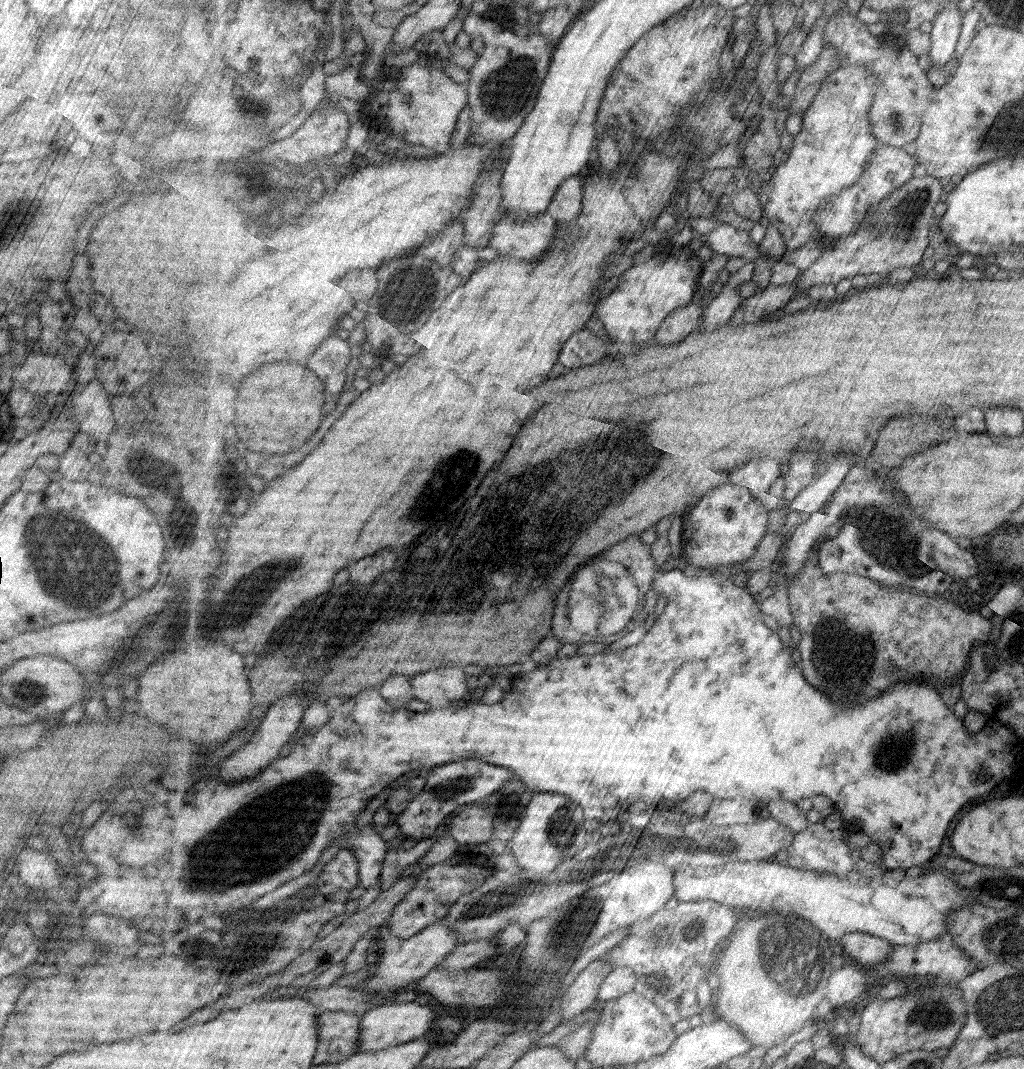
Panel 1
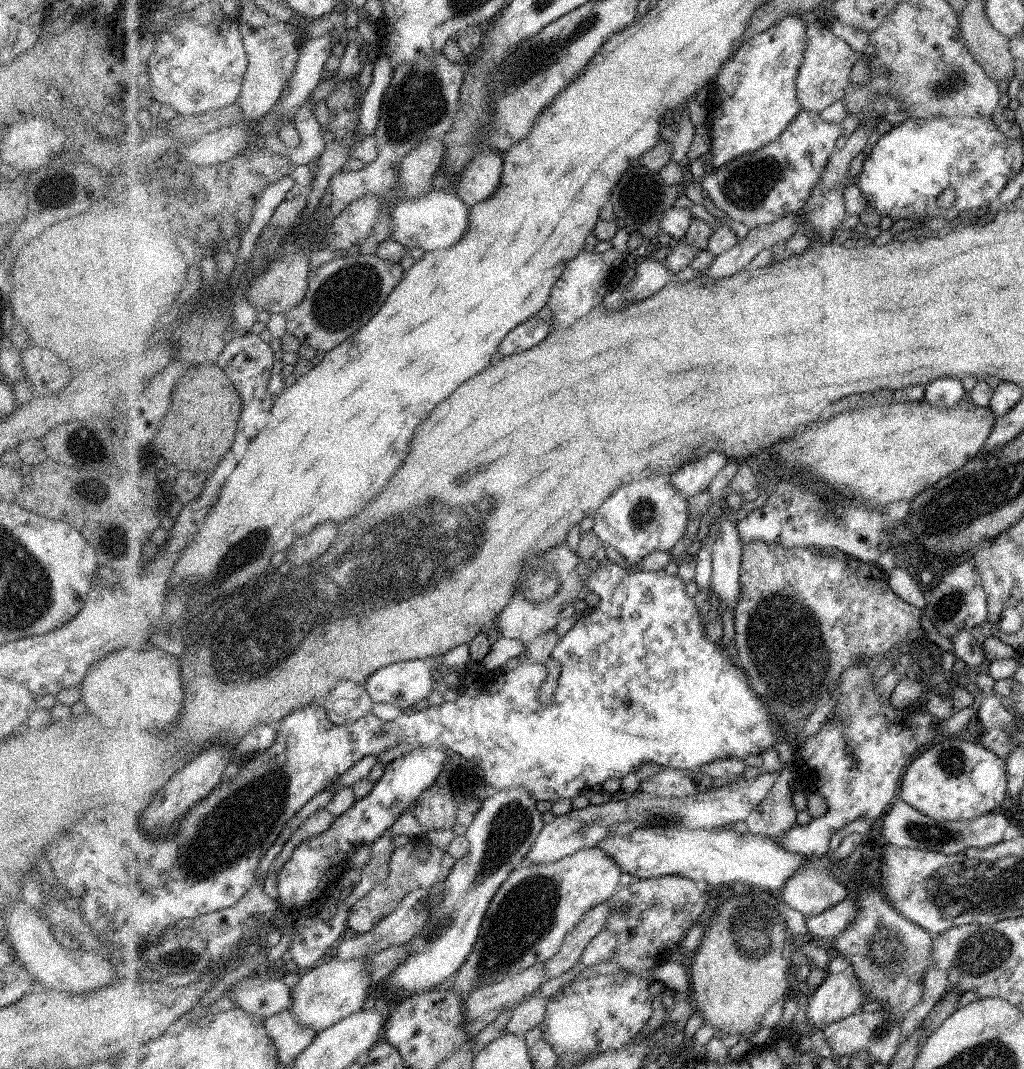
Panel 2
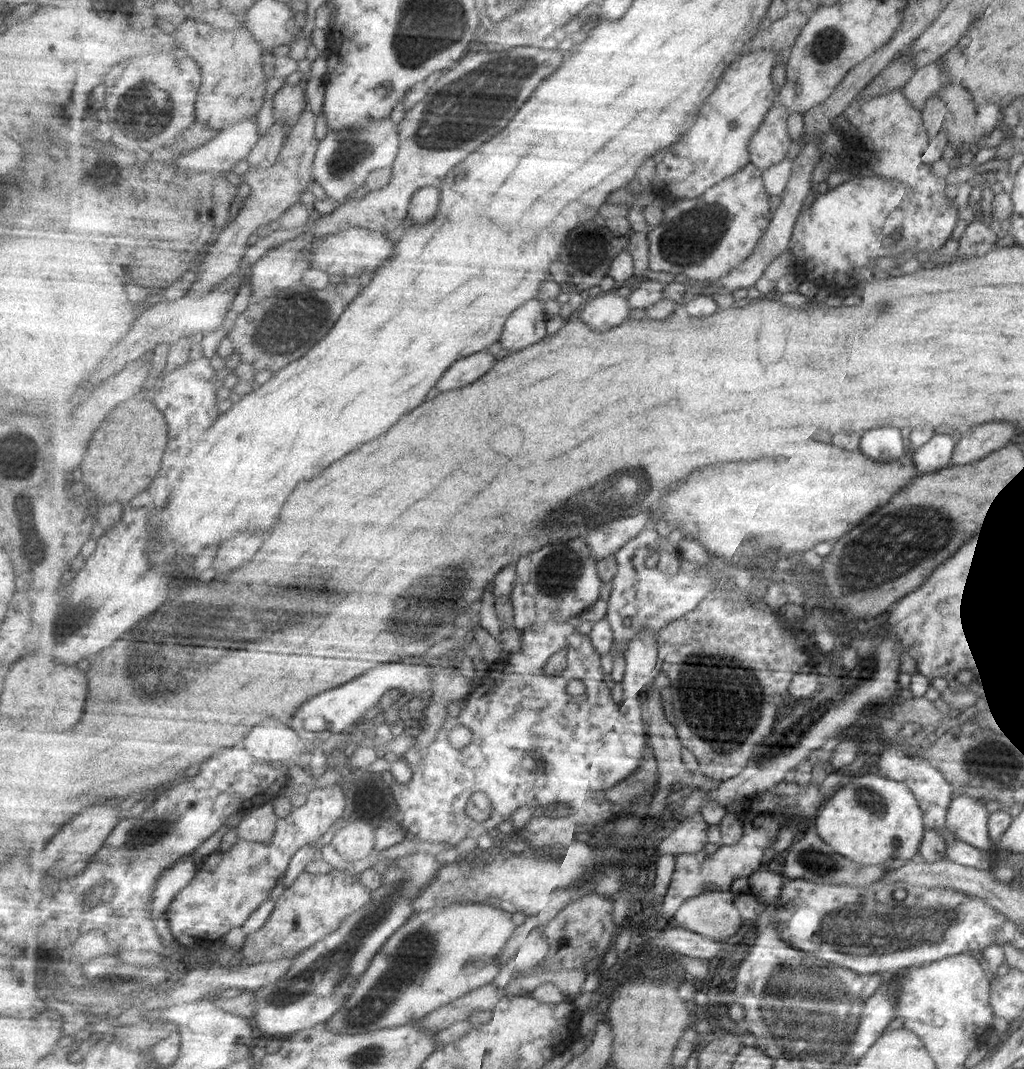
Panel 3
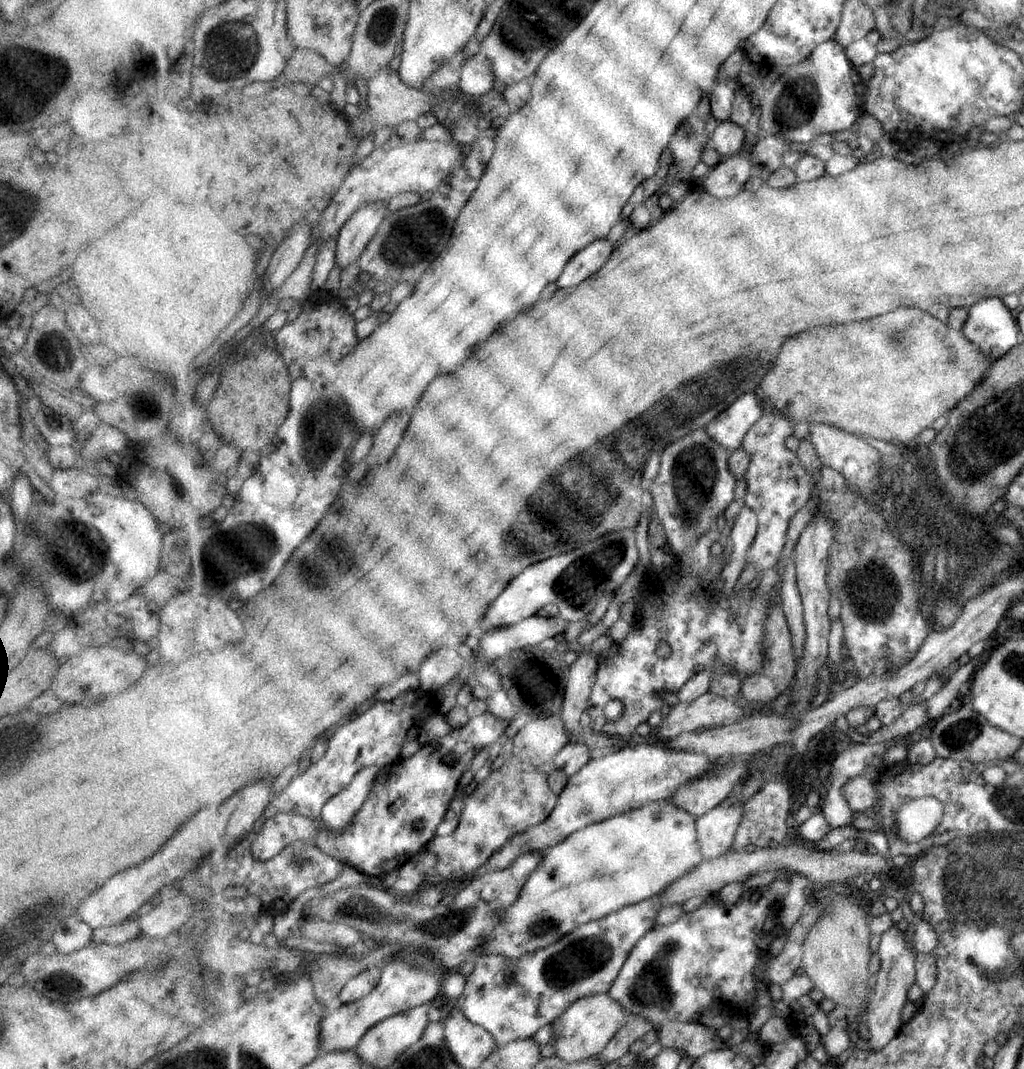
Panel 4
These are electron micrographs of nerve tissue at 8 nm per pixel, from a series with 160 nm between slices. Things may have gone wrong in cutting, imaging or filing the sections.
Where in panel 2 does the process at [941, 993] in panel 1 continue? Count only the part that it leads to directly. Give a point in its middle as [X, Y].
[841, 996]

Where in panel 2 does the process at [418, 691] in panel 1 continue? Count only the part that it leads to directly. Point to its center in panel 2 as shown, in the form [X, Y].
[405, 683]

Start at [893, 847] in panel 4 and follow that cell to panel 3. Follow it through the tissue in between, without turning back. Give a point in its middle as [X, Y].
[871, 929]

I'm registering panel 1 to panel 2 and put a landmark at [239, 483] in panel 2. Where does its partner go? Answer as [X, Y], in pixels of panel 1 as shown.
[312, 479]

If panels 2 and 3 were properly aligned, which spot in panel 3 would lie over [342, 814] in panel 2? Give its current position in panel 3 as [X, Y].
[248, 842]

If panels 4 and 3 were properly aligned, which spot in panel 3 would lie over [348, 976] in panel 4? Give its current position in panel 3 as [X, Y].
[148, 1046]

